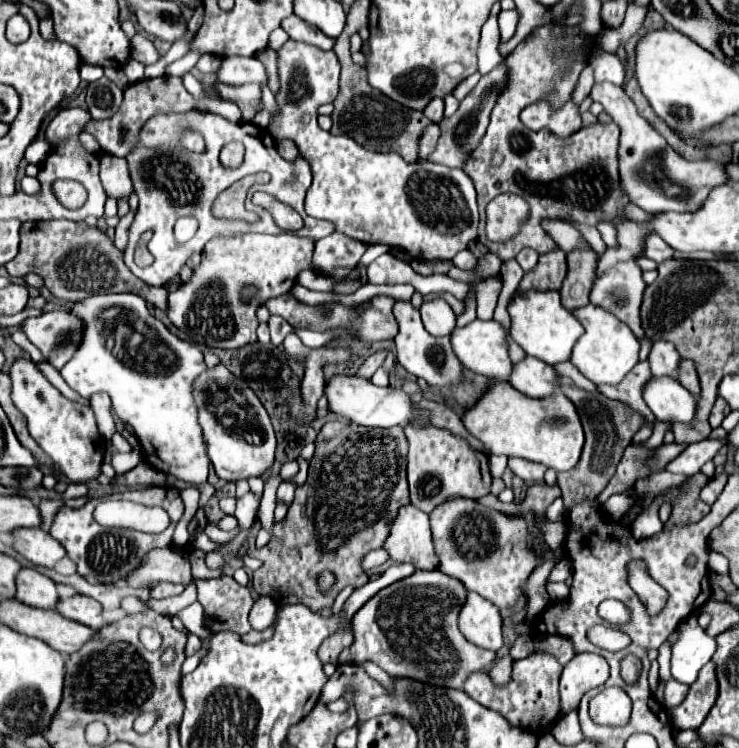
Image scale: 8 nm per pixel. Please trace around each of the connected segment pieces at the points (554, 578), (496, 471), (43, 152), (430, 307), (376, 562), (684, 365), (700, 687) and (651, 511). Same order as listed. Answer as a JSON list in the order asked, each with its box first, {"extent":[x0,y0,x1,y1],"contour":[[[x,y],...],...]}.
[{"extent":[547,558,571,582],"contour":[[[563,558],[561,562],[557,562],[551,570],[551,574],[547,576],[547,582],[565,582],[571,576],[571,568],[569,568],[569,560]]]},{"extent":[489,456,507,478],"contour":[[[489,456],[489,468],[491,468],[493,478],[501,478],[507,468],[507,458],[505,456]]]},{"extent":[25,140,51,166],"contour":[[[33,140],[33,142],[29,144],[27,152],[25,152],[25,160],[27,160],[29,164],[41,166],[41,164],[45,162],[45,158],[49,156],[49,152],[51,152],[51,146],[49,146],[47,140]]]},{"extent":[421,298,455,336],"contour":[[[433,298],[421,306],[423,326],[433,336],[449,336],[455,328],[455,314],[443,298]]]},{"extent":[361,550,389,570],"contour":[[[371,550],[369,554],[365,554],[365,558],[363,558],[363,562],[361,562],[361,568],[363,570],[371,570],[371,568],[375,568],[375,566],[381,566],[383,562],[387,562],[389,560],[389,556],[387,556],[387,552],[385,550]]]},{"extent":[679,360,699,398],"contour":[[[681,360],[679,362],[679,384],[685,386],[695,398],[699,396],[699,378],[697,378],[697,372],[695,372],[695,366],[691,360]]]},{"extent":[669,662,717,730],"contour":[[[709,662],[701,668],[697,682],[689,686],[687,698],[669,710],[673,726],[681,730],[695,730],[703,724],[705,716],[709,714],[711,706],[717,700],[717,678],[715,678],[715,664]]]},{"extent":[631,496,663,539],"contour":[[[658,496],[653,503],[642,511],[631,525],[631,532],[636,539],[653,536],[663,529],[659,519],[659,508],[663,504],[663,496]]]}]

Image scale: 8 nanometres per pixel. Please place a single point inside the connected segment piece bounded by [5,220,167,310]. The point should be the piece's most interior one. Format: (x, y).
(76, 261)

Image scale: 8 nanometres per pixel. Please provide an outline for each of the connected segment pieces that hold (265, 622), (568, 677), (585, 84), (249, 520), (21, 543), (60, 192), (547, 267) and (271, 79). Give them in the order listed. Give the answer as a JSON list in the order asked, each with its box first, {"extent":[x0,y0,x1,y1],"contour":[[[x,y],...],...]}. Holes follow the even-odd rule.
[{"extent":[249,596,278,631],"contour":[[[261,596],[257,599],[249,614],[249,624],[256,631],[263,631],[273,624],[276,618],[278,606],[276,602],[268,597]]]},{"extent":[559,654,609,716],"contour":[[[579,654],[575,656],[561,674],[559,680],[559,696],[561,696],[561,710],[559,716],[569,714],[577,708],[581,696],[597,686],[603,686],[609,674],[609,664],[605,658],[597,654]],[[597,678],[597,680],[593,680]]]},{"extent":[573,66,595,106],"contour":[[[585,66],[585,70],[583,70],[581,76],[579,76],[579,84],[577,84],[575,92],[573,92],[573,102],[577,102],[577,106],[589,96],[593,84],[595,84],[595,82],[593,82],[593,68],[591,68],[591,66]]]},{"extent":[235,490,261,532],"contour":[[[249,490],[245,496],[241,496],[241,498],[237,500],[235,518],[239,520],[239,528],[241,528],[241,532],[243,532],[243,530],[249,530],[251,524],[255,522],[255,514],[257,514],[259,502],[261,502],[261,496],[253,494],[251,490]]]},{"extent":[11,530,65,568],"contour":[[[13,530],[11,536],[15,552],[33,564],[53,568],[55,562],[65,556],[65,548],[59,546],[59,542],[43,530]]]},{"extent":[53,180,87,208],"contour":[[[57,180],[53,182],[53,194],[65,208],[81,208],[87,199],[87,192],[79,182]]]},{"extent":[519,246,567,290],"contour":[[[555,246],[553,252],[541,254],[537,266],[527,272],[519,284],[519,290],[561,290],[563,278],[567,274],[565,252]]]},{"extent":[256,47,280,94],"contour":[[[267,47],[258,53],[256,58],[264,65],[268,76],[268,86],[273,94],[276,94],[279,91],[280,84],[277,64],[275,64],[275,50]]]}]

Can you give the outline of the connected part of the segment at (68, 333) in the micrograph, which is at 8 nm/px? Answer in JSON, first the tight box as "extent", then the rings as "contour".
{"extent":[21,310,81,370],"contour":[[[53,310],[37,318],[27,318],[21,328],[29,342],[37,346],[57,370],[61,370],[75,354],[81,344],[81,330],[81,320],[69,314],[69,310]]]}

